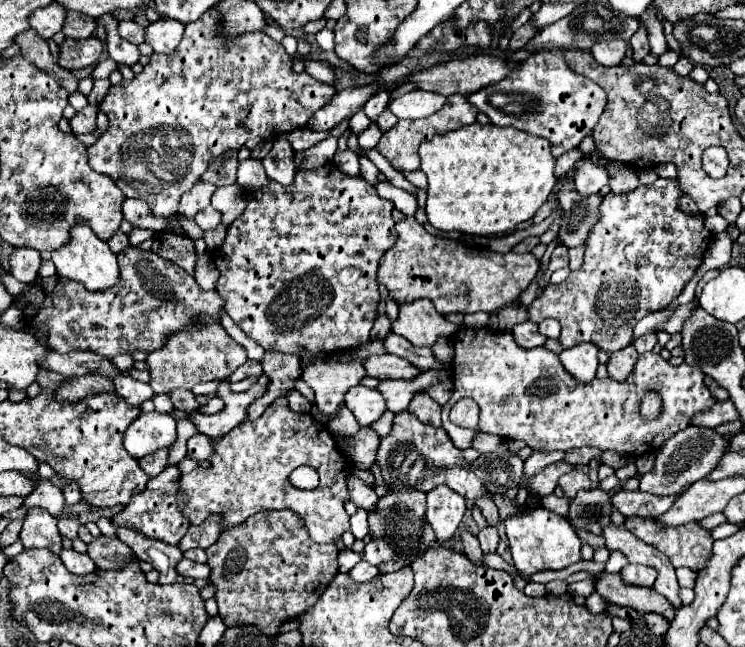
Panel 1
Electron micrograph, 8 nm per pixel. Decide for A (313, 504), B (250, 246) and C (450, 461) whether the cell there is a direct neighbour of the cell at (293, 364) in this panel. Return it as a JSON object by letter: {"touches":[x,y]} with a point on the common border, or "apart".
{"A":{"touches":[265,408]},"B":{"touches":[281,352]},"C":"apart"}

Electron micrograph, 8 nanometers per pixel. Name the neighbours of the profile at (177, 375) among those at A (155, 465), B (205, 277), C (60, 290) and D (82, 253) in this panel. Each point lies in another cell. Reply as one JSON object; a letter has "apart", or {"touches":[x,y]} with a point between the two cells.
{"A":"apart","B":"apart","C":{"touches":[181,330]},"D":"apart"}

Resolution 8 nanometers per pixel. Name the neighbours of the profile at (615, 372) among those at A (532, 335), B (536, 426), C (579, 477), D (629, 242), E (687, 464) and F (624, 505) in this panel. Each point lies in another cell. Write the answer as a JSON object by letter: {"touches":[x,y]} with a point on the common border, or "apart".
{"A":"apart","B":{"touches":[628,375]},"C":"apart","D":{"touches":[620,349]},"E":"apart","F":"apart"}

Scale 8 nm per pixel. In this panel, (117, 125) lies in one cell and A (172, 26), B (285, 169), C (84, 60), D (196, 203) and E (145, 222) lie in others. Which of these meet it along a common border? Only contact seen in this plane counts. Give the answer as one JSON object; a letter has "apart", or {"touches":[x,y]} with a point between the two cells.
{"A":{"touches":[176,47]},"B":{"touches":[281,133]},"C":"apart","D":{"touches":[183,194]},"E":{"touches":[149,207]}}

